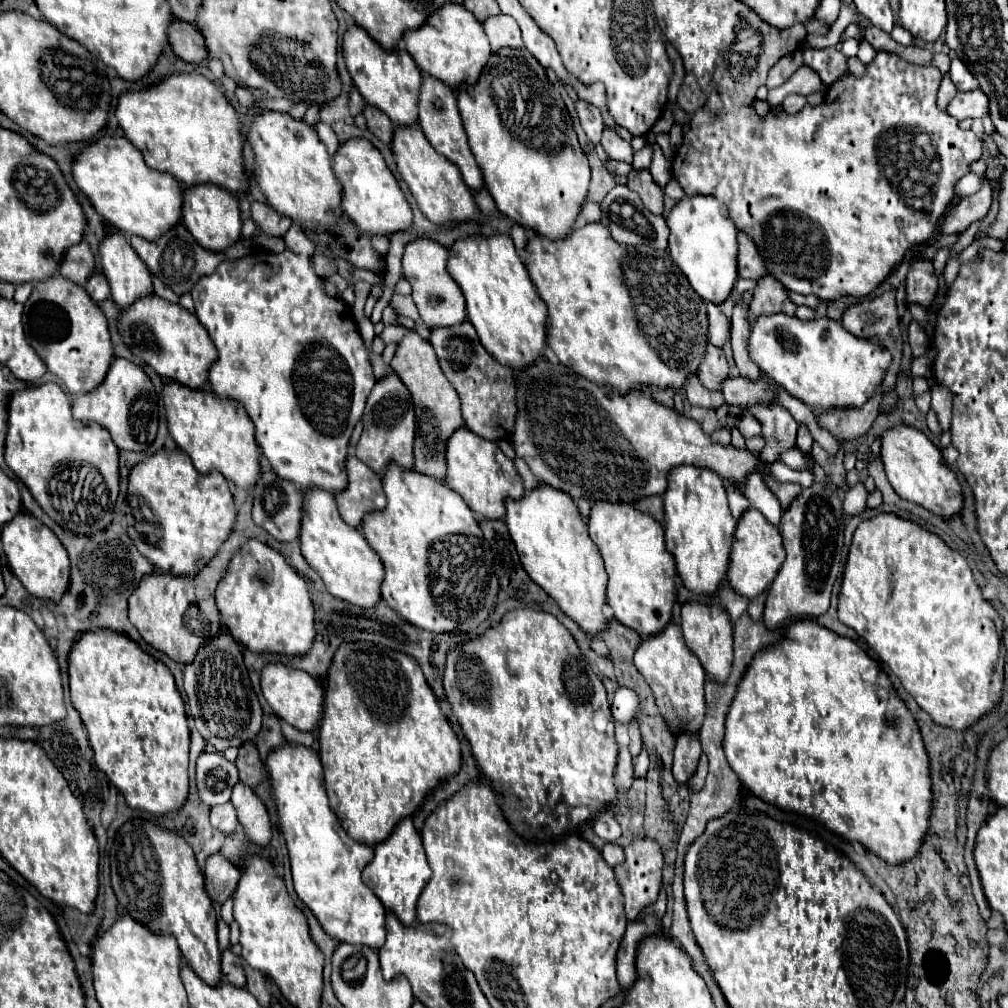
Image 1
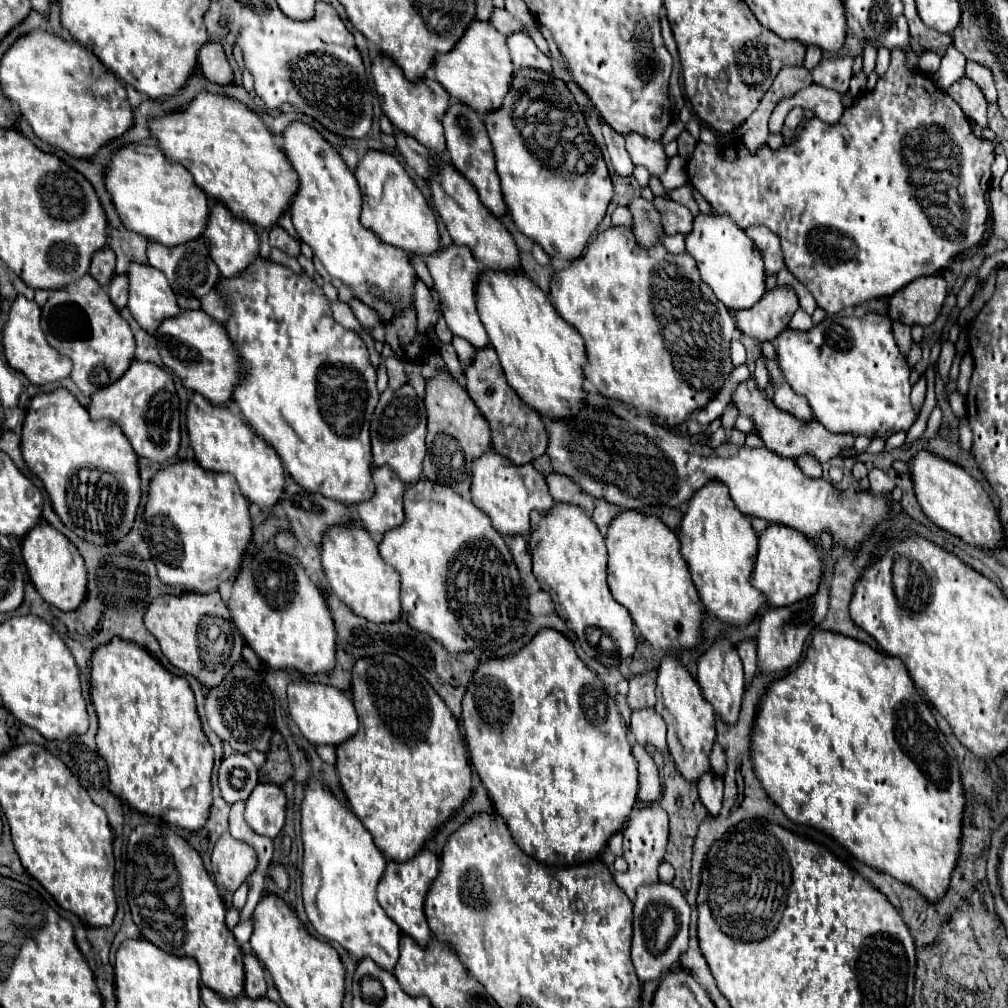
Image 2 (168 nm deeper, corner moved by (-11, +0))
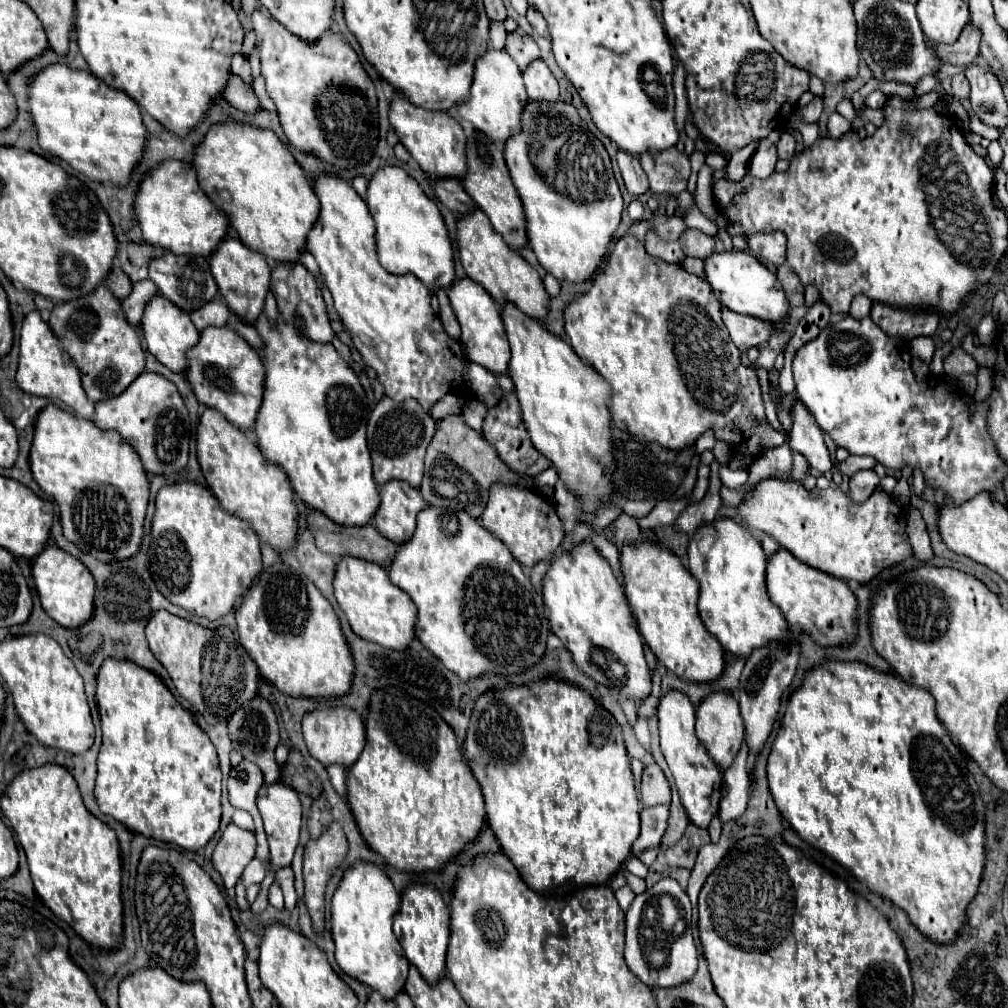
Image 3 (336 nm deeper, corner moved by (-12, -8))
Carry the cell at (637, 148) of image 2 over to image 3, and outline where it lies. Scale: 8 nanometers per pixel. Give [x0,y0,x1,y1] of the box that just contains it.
[641,147,691,195]

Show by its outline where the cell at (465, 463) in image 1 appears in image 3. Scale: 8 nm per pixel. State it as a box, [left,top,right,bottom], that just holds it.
[481,485,563,567]

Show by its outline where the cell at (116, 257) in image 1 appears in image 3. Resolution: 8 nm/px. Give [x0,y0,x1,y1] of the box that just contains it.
[143,295,199,375]

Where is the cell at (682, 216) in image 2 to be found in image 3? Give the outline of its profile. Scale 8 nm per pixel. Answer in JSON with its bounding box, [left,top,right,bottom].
[679,229,715,259]

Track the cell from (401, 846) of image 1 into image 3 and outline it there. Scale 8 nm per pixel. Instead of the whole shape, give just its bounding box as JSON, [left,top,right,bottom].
[393,883,449,985]

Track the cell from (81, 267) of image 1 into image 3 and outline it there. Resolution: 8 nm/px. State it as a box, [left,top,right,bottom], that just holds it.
[105,267,131,299]

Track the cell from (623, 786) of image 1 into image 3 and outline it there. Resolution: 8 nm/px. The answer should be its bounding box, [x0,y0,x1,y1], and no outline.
[641,763,671,807]

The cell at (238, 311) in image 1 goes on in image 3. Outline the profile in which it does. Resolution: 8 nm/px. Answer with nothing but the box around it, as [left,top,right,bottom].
[255,315,381,527]

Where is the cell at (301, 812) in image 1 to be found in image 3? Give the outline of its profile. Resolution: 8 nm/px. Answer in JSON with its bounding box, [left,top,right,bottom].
[331,861,409,999]

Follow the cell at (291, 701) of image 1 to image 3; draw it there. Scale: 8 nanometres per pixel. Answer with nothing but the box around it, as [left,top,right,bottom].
[303,707,365,769]

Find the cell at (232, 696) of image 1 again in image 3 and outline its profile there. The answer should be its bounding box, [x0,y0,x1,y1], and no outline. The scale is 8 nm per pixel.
[229,697,281,783]

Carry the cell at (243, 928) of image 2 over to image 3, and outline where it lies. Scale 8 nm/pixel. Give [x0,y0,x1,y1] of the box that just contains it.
[253,783,301,913]

